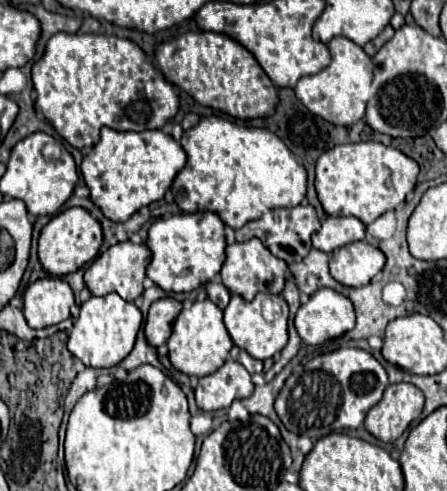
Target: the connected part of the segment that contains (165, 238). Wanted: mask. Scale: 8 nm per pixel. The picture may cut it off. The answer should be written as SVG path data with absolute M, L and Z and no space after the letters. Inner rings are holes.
M212 212L202 214L174 214L170 218L156 220L148 230L148 248L152 252L152 262L146 276L160 286L164 292L190 292L202 284L208 284L224 264L224 230L222 220ZM182 270L188 272L182 276Z

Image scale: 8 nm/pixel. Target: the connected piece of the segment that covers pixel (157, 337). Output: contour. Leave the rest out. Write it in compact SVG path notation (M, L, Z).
M174 298L156 300L150 306L150 312L148 312L148 318L144 324L144 336L150 346L158 348L168 342L168 338L172 334L174 318L180 314L180 310L182 310L182 304Z

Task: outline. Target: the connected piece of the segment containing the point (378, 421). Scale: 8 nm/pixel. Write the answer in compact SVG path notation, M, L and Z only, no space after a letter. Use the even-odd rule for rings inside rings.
M390 384L382 400L366 414L366 430L382 440L394 442L422 414L424 394L412 384Z

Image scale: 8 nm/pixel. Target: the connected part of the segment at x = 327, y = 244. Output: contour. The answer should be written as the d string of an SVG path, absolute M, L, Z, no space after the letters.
M354 216L326 218L322 222L322 228L312 236L312 244L316 250L330 254L336 248L364 240L364 234L366 234L366 226Z

